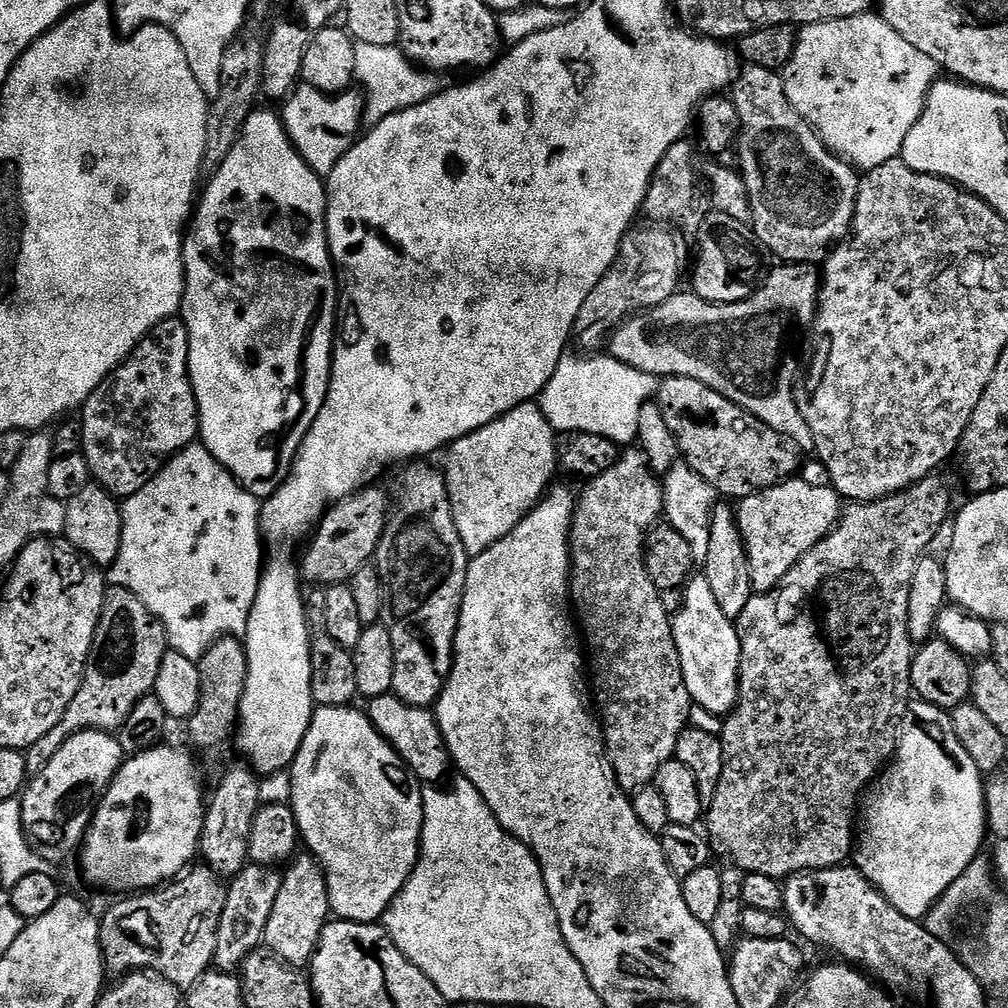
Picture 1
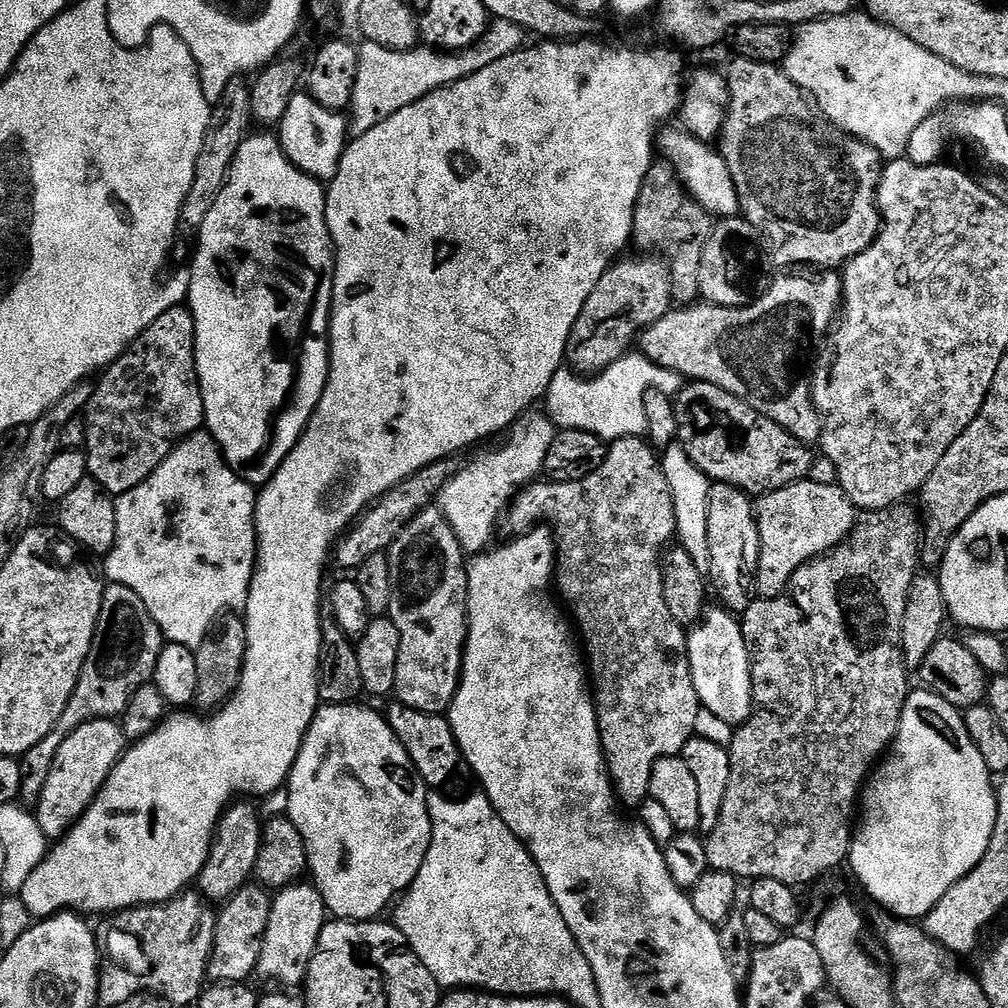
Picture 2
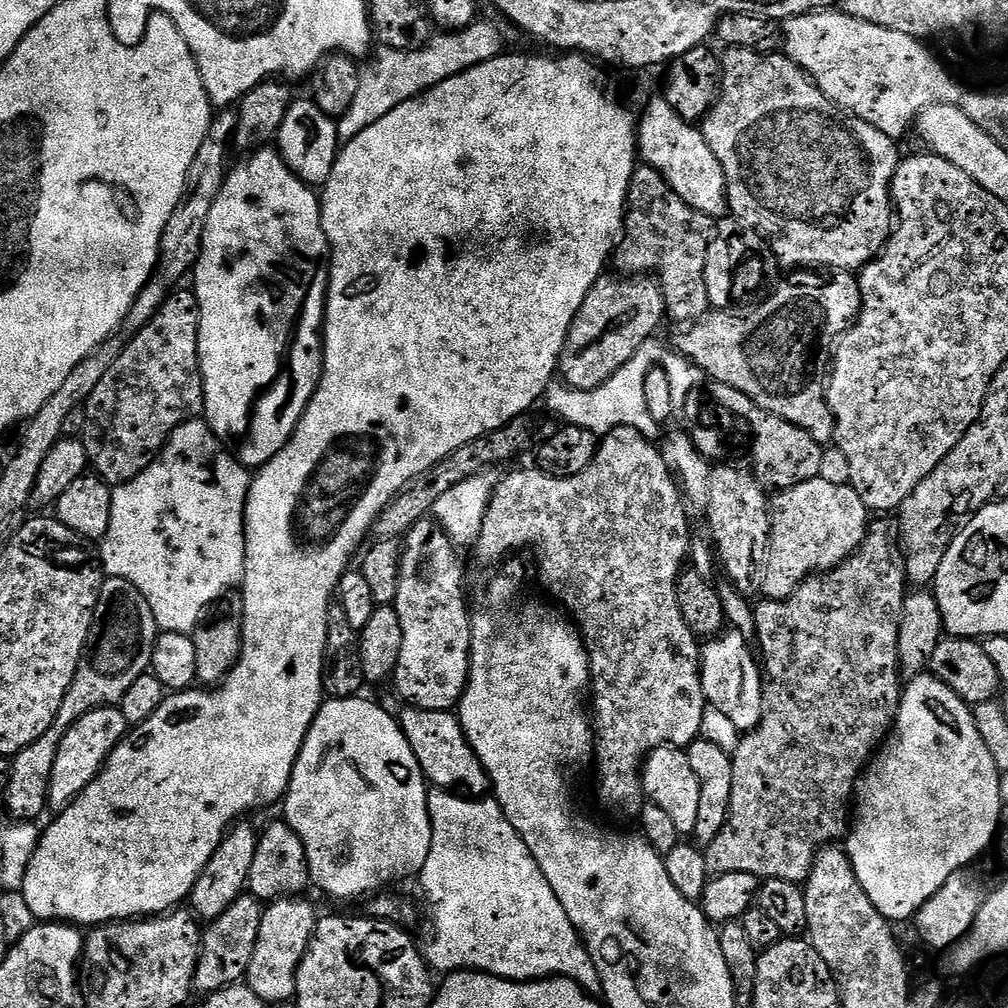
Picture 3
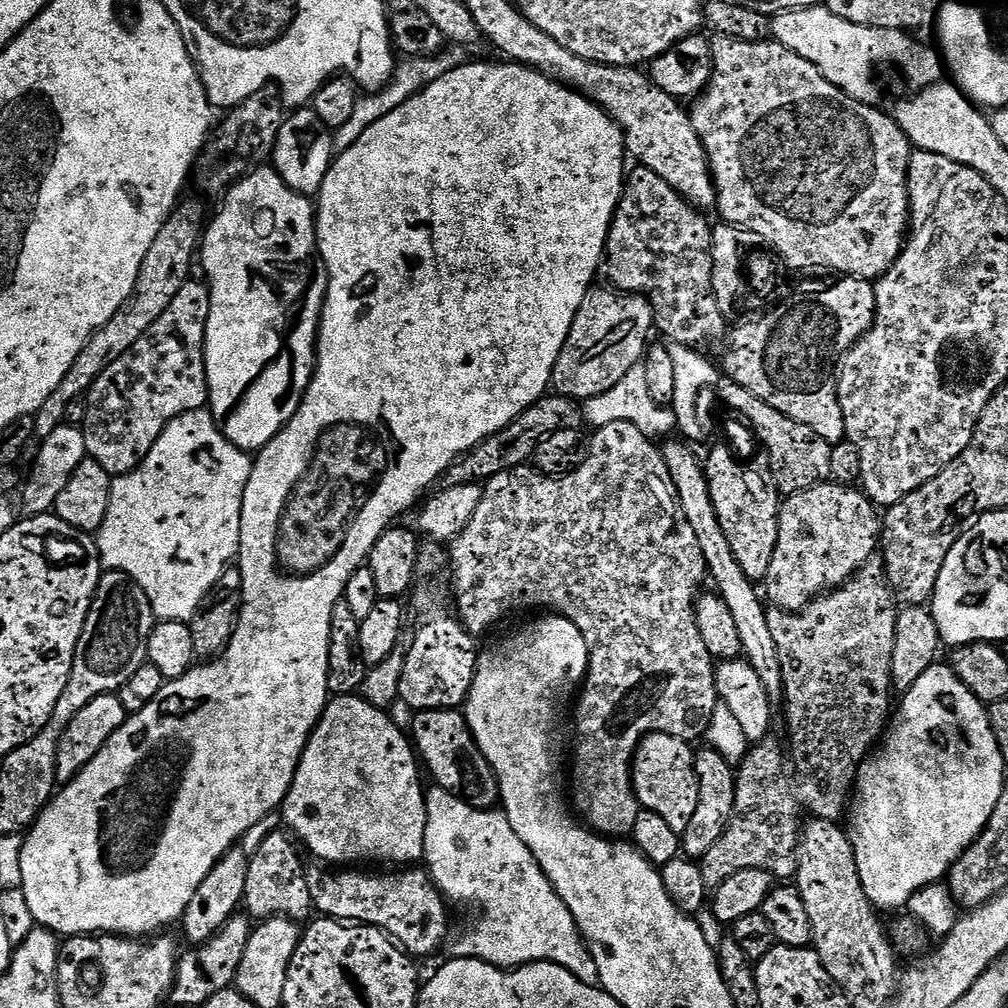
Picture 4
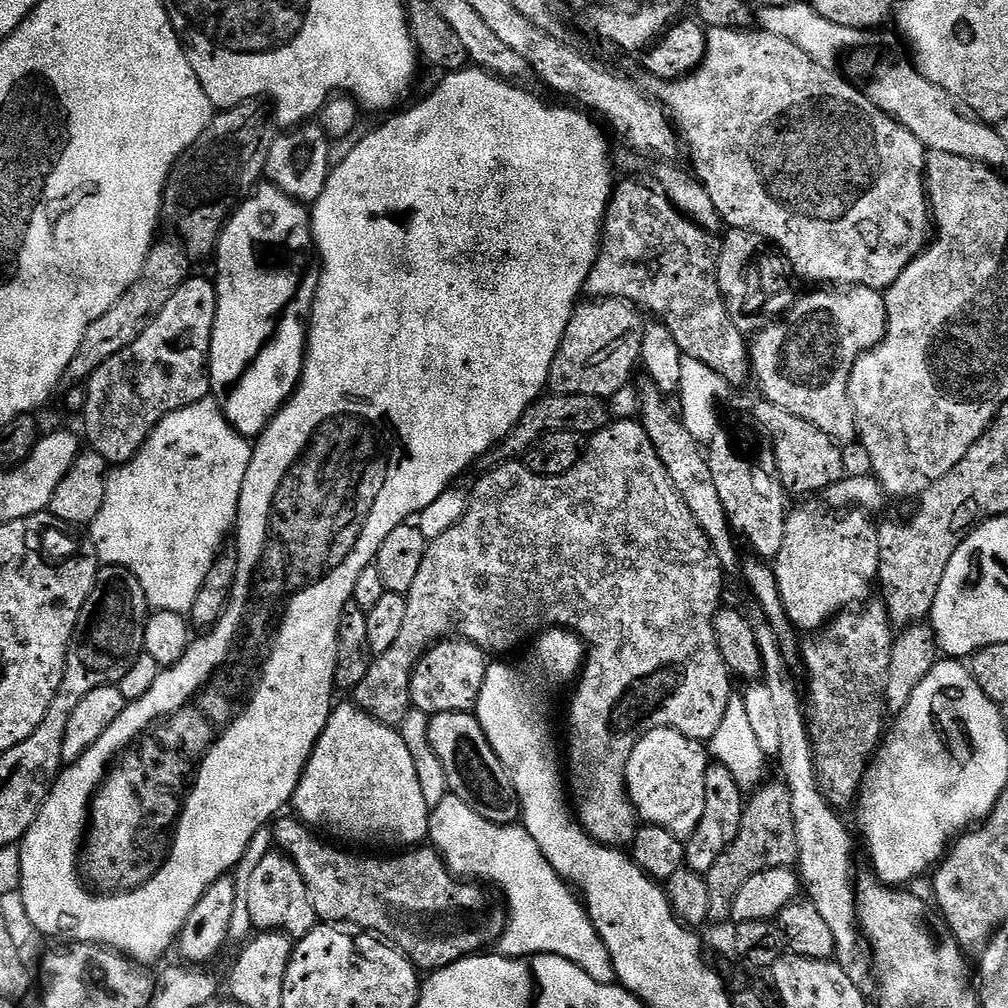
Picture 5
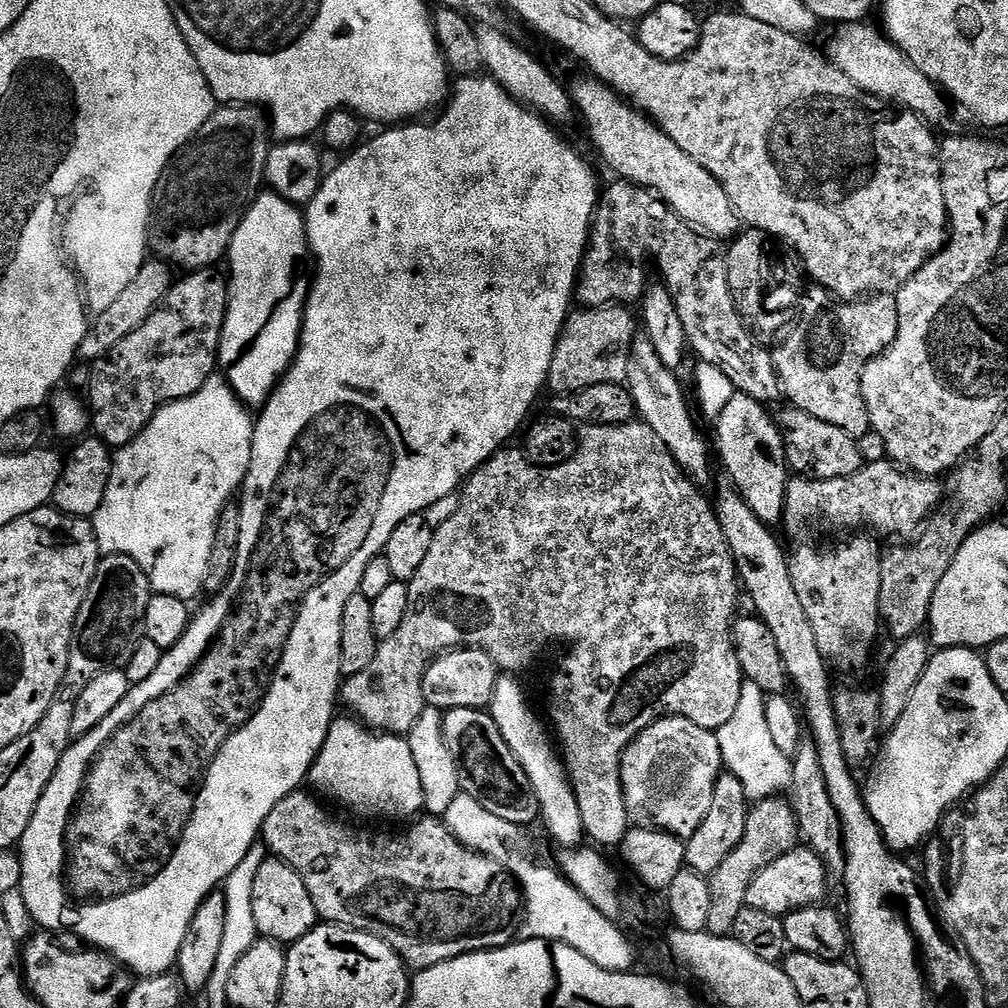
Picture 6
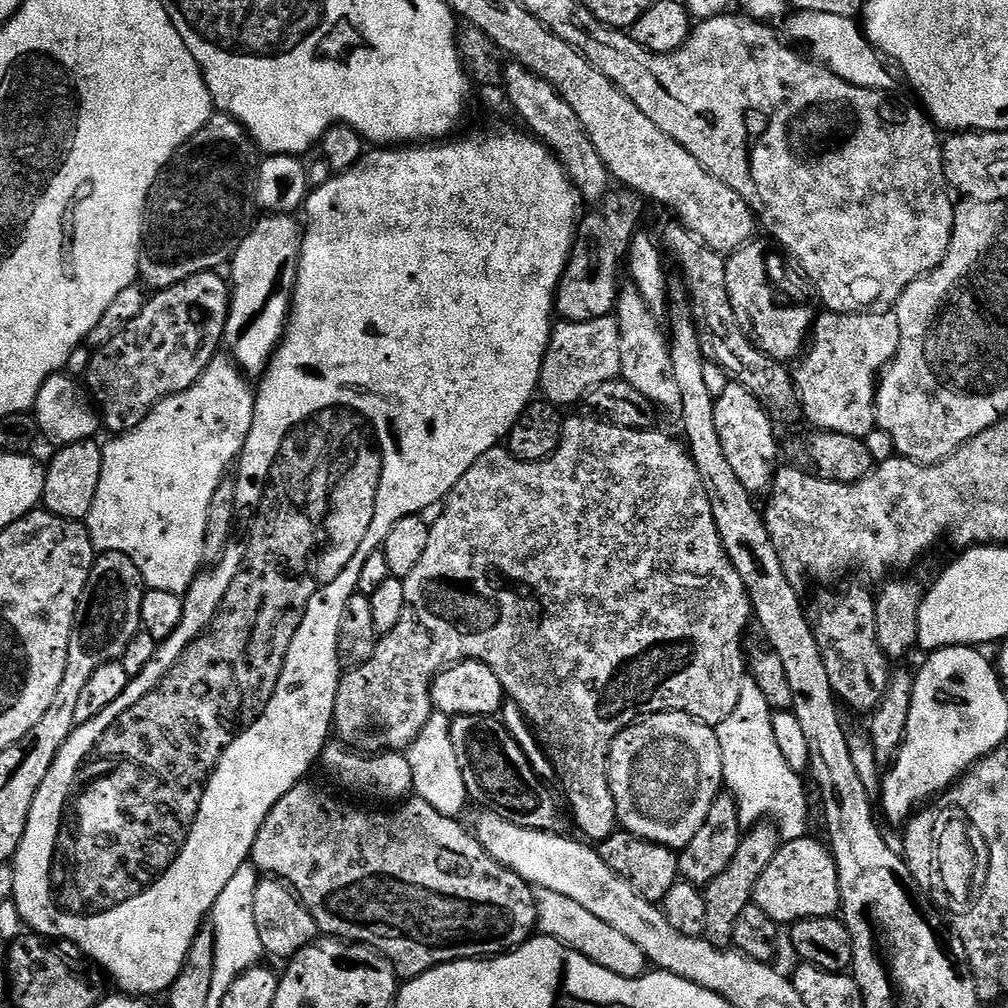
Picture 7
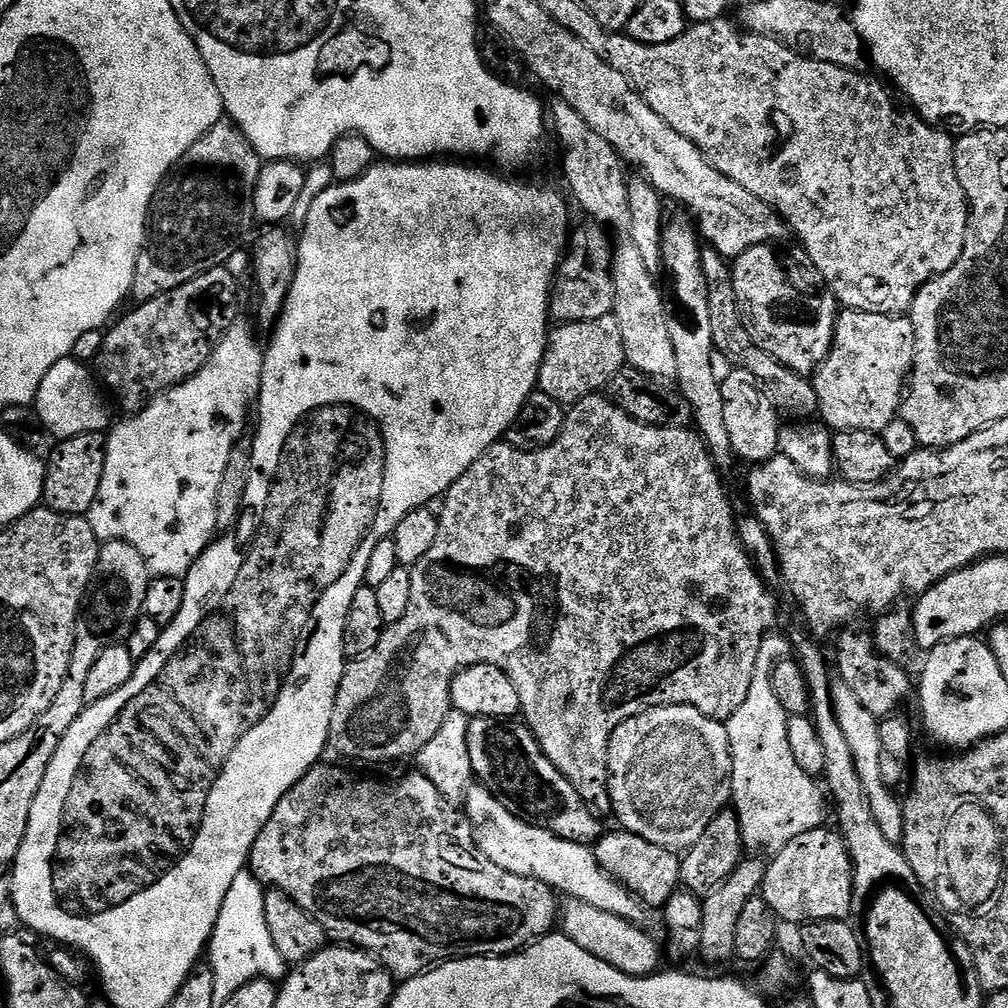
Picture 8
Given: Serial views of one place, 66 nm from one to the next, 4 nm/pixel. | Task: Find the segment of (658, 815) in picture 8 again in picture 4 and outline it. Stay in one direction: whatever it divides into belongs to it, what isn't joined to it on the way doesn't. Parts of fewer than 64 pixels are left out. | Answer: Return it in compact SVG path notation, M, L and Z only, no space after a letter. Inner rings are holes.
M651 732L640 741L636 748L636 757L632 759L632 785L640 799L641 809L666 818L666 823L674 831L684 833L686 826L690 826L690 818L694 818L694 810L698 810L698 774L693 745L665 732Z

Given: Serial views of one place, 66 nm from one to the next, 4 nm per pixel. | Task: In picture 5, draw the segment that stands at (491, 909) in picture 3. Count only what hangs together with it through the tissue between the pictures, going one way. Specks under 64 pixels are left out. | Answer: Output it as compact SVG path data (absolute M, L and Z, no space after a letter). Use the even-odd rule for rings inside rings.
M447 794L438 802L436 808L431 809L428 817L428 835L431 847L440 853L453 876L467 878L472 882L489 880L504 891L504 896L508 899L508 925L505 928L503 925L498 936L499 955L527 958L554 954L574 962L579 968L586 970L590 978L605 982L613 979L612 959L588 916L587 908L578 899L577 893L552 869L550 862L546 862L542 850L538 850L538 842L530 838L530 834L523 826L490 822L482 818L482 814L475 812L463 795Z

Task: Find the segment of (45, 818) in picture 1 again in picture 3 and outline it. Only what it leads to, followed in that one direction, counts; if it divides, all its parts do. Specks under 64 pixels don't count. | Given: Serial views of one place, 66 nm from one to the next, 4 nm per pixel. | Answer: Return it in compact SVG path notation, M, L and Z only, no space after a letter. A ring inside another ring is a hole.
M109 706L107 708L95 708L90 714L82 714L70 730L62 738L62 746L58 746L58 754L54 758L54 770L50 770L50 790L48 791L48 808L63 810L69 808L94 782L97 774L104 769L104 763L124 737L128 735L130 725L123 717L123 710L120 706Z

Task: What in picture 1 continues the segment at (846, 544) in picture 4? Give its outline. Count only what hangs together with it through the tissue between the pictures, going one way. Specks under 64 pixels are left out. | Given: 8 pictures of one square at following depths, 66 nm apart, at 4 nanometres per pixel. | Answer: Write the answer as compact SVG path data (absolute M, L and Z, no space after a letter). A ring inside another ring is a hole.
M793 478L745 496L735 509L736 521L748 551L753 593L772 592L782 578L822 538L836 529L842 515L842 497L835 488Z

